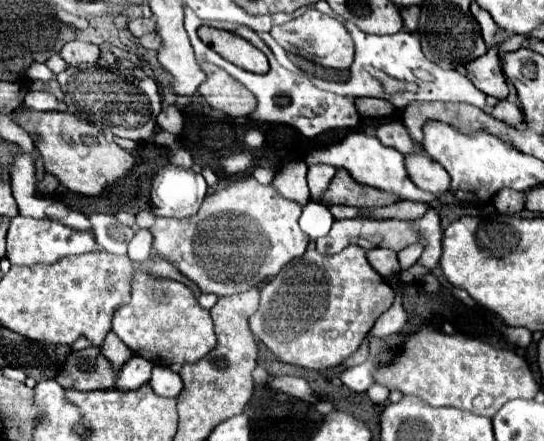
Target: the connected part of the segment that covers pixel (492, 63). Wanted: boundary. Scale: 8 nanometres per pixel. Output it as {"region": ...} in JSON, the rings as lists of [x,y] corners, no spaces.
{"region":[[[499,30],[495,35],[493,42],[495,44],[485,55],[481,55],[479,59],[467,63],[467,77],[469,81],[483,91],[485,95],[493,95],[497,99],[505,99],[509,95],[509,87],[505,83],[505,77],[501,73],[499,67],[499,45],[510,36],[504,31]]]}

